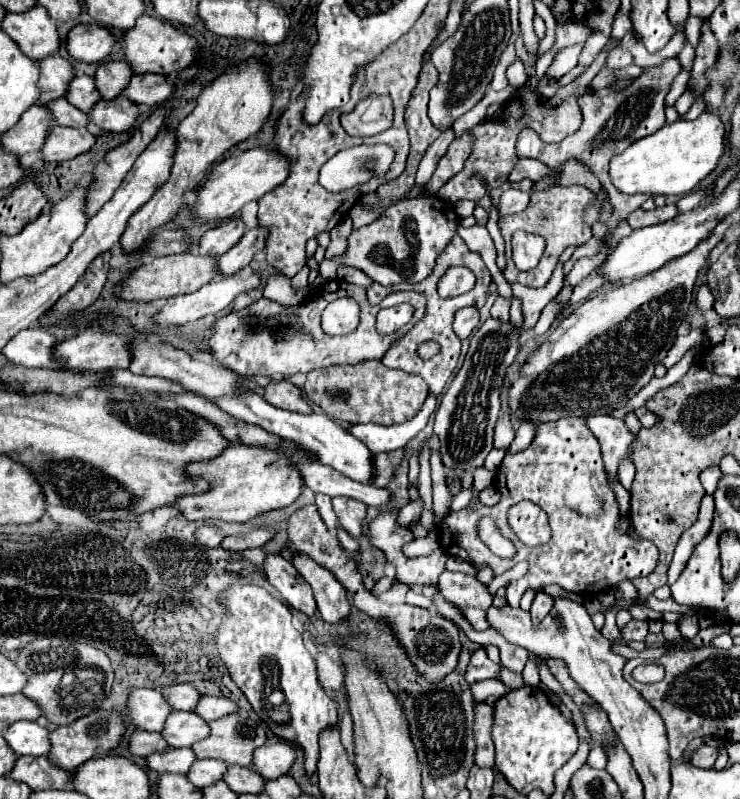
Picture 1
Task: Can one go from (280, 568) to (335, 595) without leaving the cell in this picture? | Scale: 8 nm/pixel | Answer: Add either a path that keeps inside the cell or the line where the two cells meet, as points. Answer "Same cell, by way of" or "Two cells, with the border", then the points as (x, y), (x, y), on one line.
Two cells, with the border (292, 562), (294, 567), (300, 572), (300, 575), (304, 576), (304, 579), (312, 588), (318, 614)

